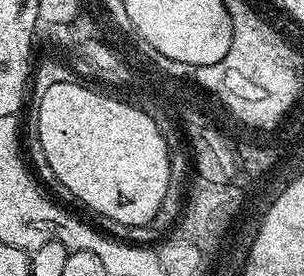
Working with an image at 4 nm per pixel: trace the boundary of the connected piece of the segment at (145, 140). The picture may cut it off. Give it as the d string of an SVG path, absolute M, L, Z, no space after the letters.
M74 80L60 82L58 86L47 88L47 92L39 95L41 103L37 106L37 138L41 141L41 154L45 157L45 162L49 165L49 170L86 206L89 210L94 210L97 214L102 214L109 222L118 222L121 228L128 226L142 226L155 217L157 202L161 202L161 194L165 194L165 146L161 146L161 138L157 138L157 130L153 130L153 122L149 118L141 118L141 106L135 104L128 106L125 102L120 102L117 98L108 98L105 94L100 94L97 90L88 90L85 86L80 86Z

